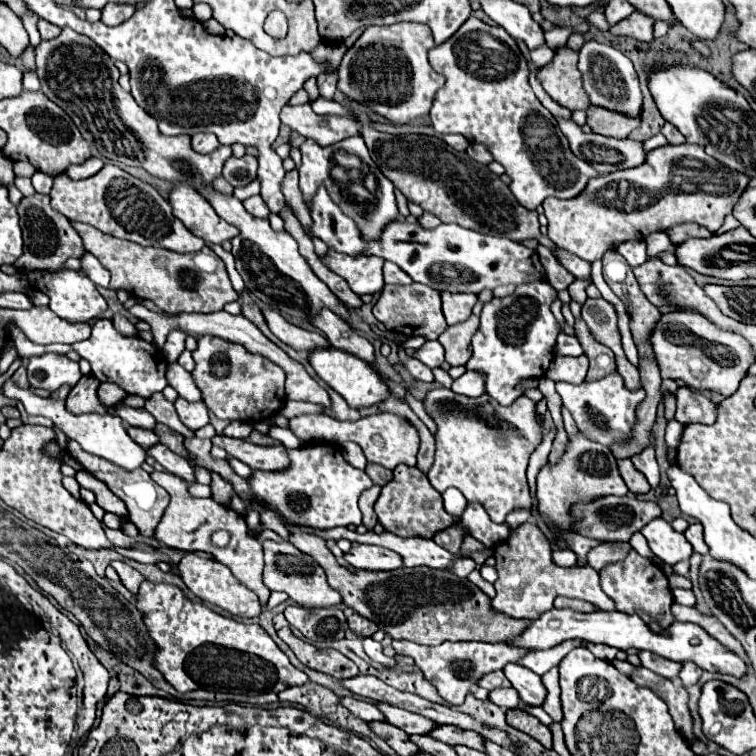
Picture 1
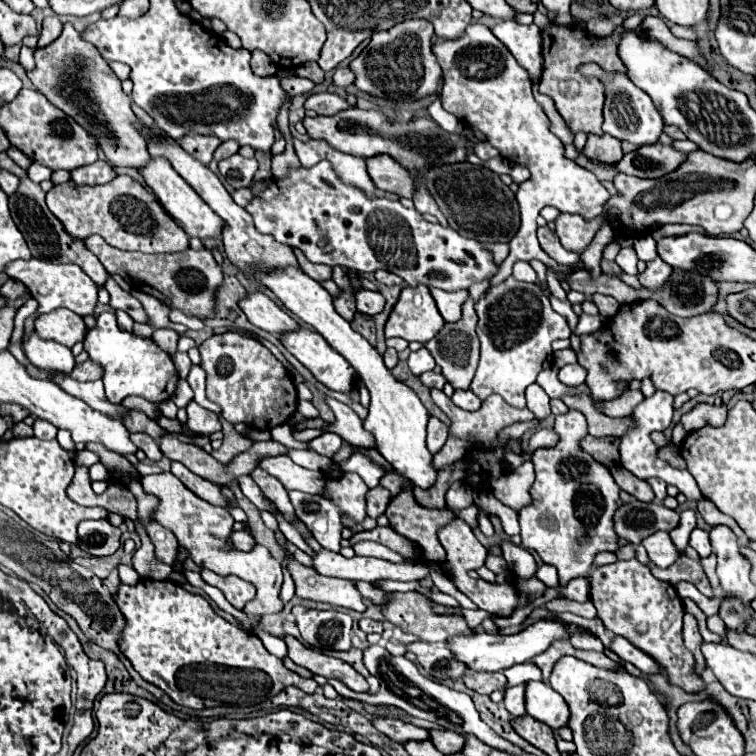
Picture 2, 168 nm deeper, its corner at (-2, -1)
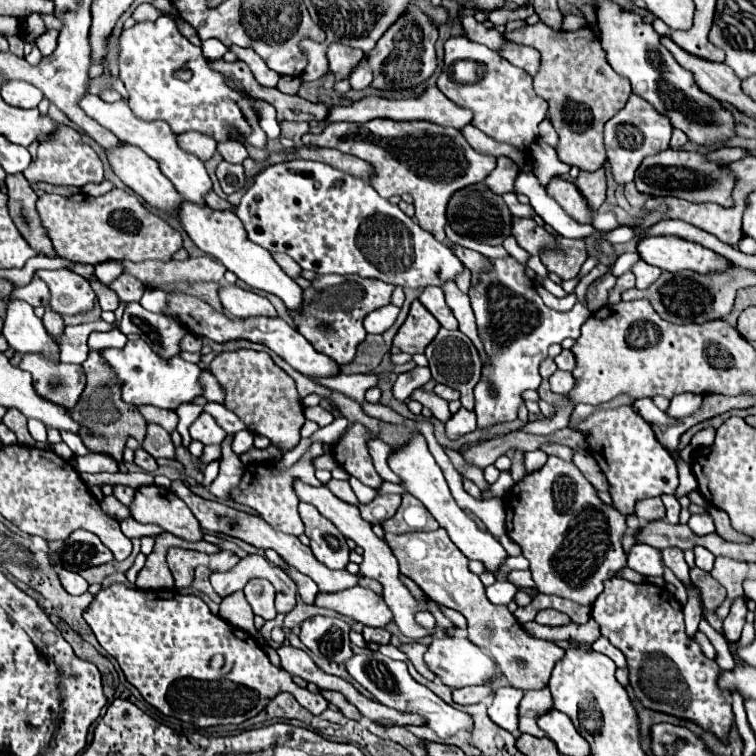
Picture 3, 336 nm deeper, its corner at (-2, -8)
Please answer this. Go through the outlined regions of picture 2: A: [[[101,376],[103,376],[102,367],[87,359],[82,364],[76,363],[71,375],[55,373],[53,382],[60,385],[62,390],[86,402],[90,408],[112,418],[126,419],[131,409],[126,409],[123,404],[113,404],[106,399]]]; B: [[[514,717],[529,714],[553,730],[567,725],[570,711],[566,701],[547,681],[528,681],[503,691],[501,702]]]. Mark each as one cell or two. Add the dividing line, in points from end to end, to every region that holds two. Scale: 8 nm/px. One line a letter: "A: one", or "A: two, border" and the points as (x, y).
A: two, border (70, 376), (78, 380), (100, 379)
B: two, border (525, 685), (524, 709), (527, 713)

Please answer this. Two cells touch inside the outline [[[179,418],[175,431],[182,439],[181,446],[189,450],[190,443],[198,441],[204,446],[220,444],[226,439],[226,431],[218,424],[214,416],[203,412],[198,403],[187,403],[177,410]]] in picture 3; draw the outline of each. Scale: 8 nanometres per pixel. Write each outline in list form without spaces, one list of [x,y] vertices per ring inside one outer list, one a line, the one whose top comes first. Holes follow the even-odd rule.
[[[194,402],[187,403],[179,407],[177,410],[179,422],[175,431],[180,434],[182,439],[181,446],[184,446],[187,450],[189,450],[190,443],[193,441],[193,439],[190,438],[188,427],[190,427],[190,424],[198,419],[201,413],[203,413],[203,406]]]
[[[201,413],[188,427],[190,438],[202,443],[204,446],[220,444],[226,439],[226,431],[218,424],[214,416],[209,413]]]

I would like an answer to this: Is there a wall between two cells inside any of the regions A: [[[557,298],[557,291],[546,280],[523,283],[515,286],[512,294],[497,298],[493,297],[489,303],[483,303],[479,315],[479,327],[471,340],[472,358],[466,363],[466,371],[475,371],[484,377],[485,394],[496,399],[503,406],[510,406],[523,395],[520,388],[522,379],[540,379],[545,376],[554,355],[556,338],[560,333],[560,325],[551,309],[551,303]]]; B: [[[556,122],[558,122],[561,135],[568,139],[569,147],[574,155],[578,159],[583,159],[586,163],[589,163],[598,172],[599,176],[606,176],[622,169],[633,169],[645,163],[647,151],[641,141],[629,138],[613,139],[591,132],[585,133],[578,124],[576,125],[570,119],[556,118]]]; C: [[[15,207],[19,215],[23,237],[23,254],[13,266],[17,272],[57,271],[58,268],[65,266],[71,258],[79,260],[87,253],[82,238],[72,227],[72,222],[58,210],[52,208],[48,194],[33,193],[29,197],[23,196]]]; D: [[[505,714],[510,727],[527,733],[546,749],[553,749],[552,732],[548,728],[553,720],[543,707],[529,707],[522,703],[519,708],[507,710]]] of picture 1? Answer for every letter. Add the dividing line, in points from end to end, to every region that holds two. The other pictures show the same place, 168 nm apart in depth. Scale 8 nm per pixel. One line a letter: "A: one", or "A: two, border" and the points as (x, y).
A: one
B: one
C: one
D: two, border (520, 707), (534, 716), (548, 726)

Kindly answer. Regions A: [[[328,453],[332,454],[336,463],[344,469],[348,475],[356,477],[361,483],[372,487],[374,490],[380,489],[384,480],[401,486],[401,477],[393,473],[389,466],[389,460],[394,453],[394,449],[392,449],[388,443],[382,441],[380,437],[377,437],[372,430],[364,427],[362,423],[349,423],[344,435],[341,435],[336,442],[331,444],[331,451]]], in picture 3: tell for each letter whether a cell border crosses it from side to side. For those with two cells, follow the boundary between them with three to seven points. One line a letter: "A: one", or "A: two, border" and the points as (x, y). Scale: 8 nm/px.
A: two, border (377, 437), (368, 443), (367, 448), (375, 471), (383, 480)

